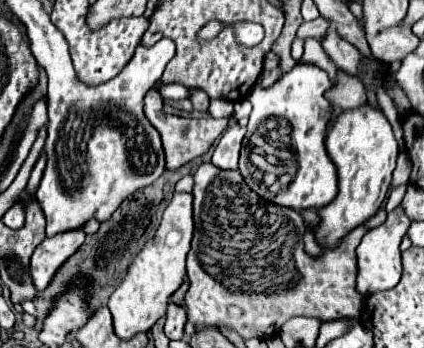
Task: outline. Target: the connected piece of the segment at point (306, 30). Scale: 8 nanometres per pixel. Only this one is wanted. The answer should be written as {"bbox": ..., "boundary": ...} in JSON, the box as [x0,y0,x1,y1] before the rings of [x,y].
{"bbox":[297,16,329,42],"boundary":[[[319,16],[317,20],[313,20],[313,22],[303,22],[303,24],[299,26],[297,38],[315,38],[315,40],[321,42],[321,38],[323,38],[325,32],[327,32],[327,28],[329,28],[329,22]]]}

